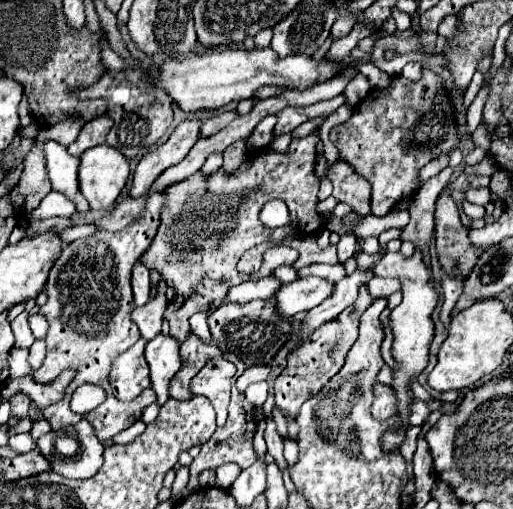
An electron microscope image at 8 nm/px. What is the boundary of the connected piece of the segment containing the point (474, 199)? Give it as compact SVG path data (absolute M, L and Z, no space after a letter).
M470 189L470 191L466 191L466 199L474 205L488 205L490 203L490 189Z

